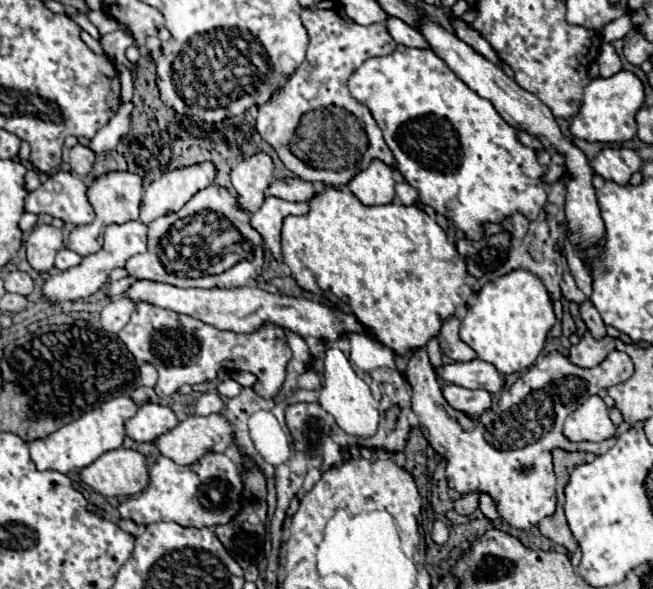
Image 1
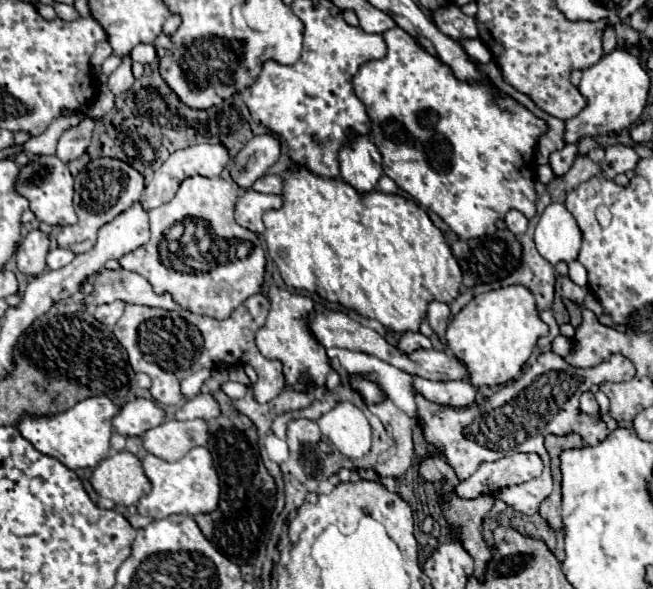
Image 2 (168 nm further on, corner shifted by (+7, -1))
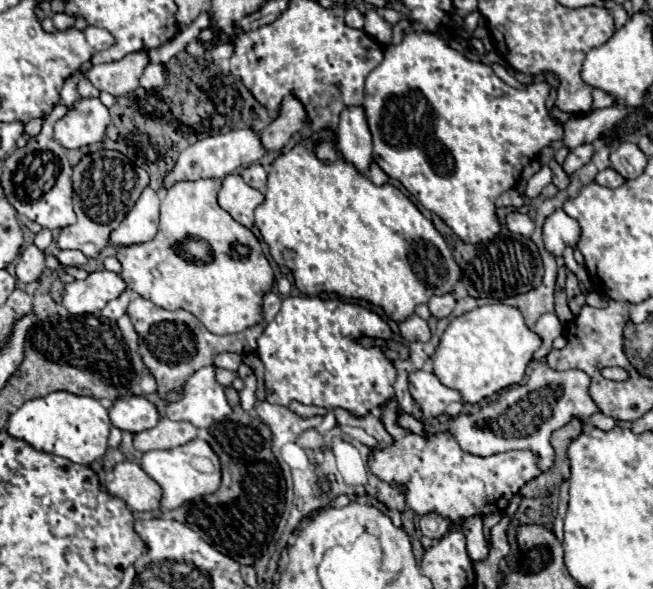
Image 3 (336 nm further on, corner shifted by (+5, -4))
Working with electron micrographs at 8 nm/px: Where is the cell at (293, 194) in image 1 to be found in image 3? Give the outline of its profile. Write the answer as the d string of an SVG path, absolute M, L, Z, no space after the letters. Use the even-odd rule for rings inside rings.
M252 164L248 168L242 168L240 170L240 176L244 178L244 182L260 192L264 192L264 180L266 180L266 170L260 166L260 164Z

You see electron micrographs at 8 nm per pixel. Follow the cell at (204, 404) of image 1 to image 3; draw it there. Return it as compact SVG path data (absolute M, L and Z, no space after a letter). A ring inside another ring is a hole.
M214 366L196 370L182 384L178 400L166 402L166 416L170 420L186 420L196 428L208 428L212 422L232 414L224 386L216 382L214 370Z

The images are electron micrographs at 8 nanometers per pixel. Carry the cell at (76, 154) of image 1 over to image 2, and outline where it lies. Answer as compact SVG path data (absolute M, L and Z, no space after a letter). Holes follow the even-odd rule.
M84 119L78 127L64 131L60 141L58 141L58 151L56 151L58 159L64 161L64 163L70 163L70 161L82 157L86 147L88 147L88 143L90 143L92 129L94 129L94 121Z

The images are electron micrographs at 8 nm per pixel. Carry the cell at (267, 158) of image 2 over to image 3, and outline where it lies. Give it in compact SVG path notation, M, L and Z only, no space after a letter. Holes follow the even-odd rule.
M286 96L280 104L278 116L260 134L264 140L264 148L268 148L270 152L282 150L290 136L300 132L306 124L308 116L304 104L296 96Z

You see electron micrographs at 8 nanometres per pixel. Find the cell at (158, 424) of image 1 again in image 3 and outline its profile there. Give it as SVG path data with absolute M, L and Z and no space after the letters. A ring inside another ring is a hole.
M144 396L118 398L118 400L114 400L108 414L116 428L128 430L132 434L154 428L160 418L156 412L156 406L152 402L148 402Z

